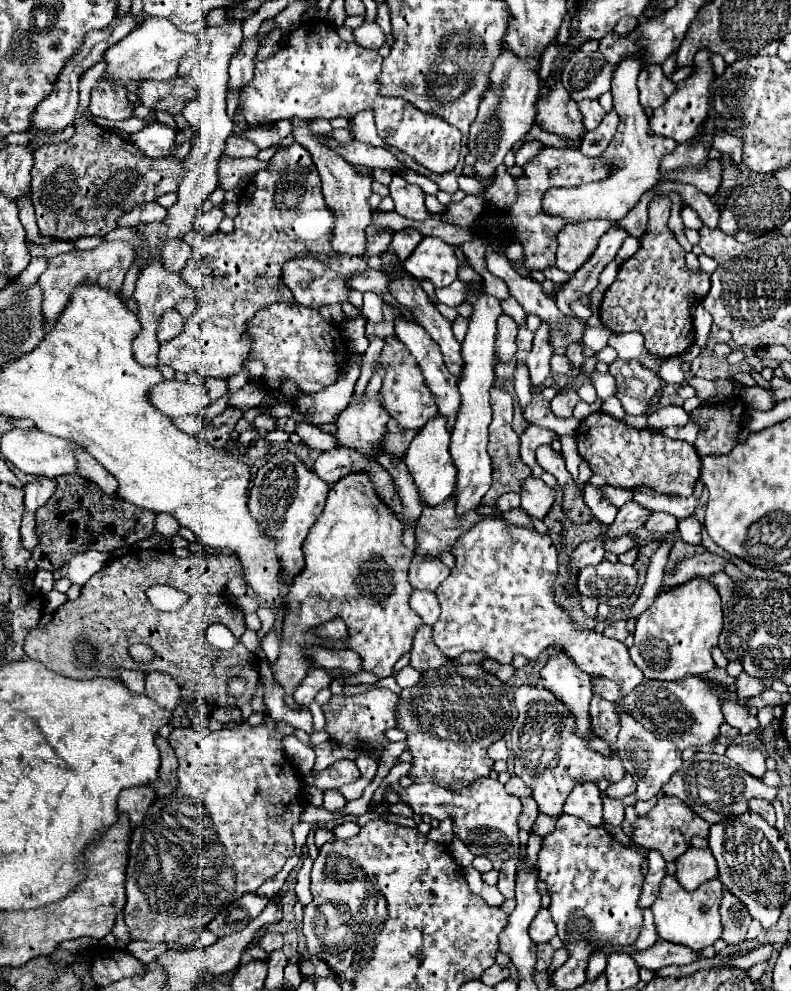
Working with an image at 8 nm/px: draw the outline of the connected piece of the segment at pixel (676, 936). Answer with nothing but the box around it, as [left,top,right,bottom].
[652,876,724,950]

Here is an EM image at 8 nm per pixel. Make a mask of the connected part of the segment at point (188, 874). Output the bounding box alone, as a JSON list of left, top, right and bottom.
[124,716,304,946]

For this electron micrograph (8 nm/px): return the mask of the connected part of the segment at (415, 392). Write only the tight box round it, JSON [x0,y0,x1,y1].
[378,336,438,430]

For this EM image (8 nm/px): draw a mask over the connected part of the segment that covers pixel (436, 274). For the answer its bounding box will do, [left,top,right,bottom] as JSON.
[404,236,458,288]

